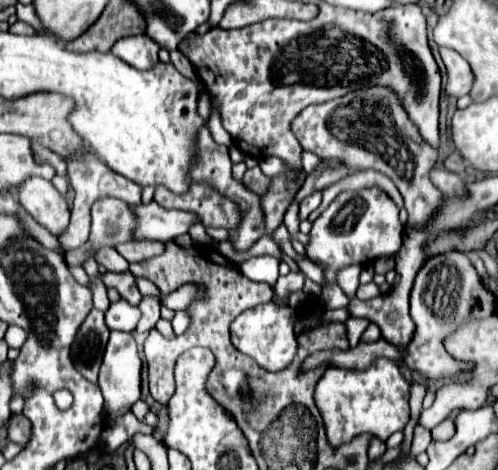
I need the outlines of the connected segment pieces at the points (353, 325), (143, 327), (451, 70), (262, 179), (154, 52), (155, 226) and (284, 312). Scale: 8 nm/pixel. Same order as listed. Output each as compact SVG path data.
M350 318L346 322L346 328L348 328L348 342L350 342L350 348L356 348L360 344L360 336L362 332L368 328L370 322L366 322L364 318Z
M142 298L140 310L142 310L142 318L140 318L134 332L136 334L148 334L160 318L160 300L158 298Z
M440 48L440 56L446 64L446 72L448 72L448 84L446 84L446 94L448 96L464 96L470 92L472 86L472 70L468 66L468 62L452 48Z
M254 166L254 168L246 170L246 174L244 174L244 178L242 178L242 184L244 184L250 192L254 192L254 194L260 196L260 194L266 192L266 186L270 184L270 178L262 174L260 166Z
M144 34L126 36L112 46L112 52L118 58L124 58L124 62L138 70L148 70L150 66L154 66L158 62L158 50L160 46Z
M154 200L150 204L130 206L136 226L132 230L132 240L158 240L166 242L176 238L178 234L186 234L188 226L198 220L196 214L182 212L182 210L166 210Z
M274 302L250 308L236 318L236 330L232 332L234 346L242 354L248 354L250 358L254 358L256 362L270 362L270 370L282 370L290 366L290 362L298 352L294 320L296 320L296 312L292 308L276 306Z

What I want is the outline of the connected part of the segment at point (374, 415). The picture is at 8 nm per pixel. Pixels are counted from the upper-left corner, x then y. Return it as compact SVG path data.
M384 356L374 358L368 370L347 370L329 367L316 386L316 402L326 422L326 432L332 446L348 442L356 434L372 434L386 440L390 434L404 430L410 420L410 386L402 378L398 366Z

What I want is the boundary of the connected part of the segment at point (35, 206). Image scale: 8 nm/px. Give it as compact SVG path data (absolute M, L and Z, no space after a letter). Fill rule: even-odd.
M30 176L22 184L18 184L16 190L20 204L46 230L58 236L60 230L68 226L68 218L70 218L68 204L50 180L40 176Z

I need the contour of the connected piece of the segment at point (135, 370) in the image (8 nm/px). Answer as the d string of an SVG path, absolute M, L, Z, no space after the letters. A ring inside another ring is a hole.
M112 332L106 352L104 352L104 360L100 366L100 390L104 396L104 410L108 418L116 418L126 414L132 404L140 398L140 368L142 368L142 360L138 356L136 350L136 342L132 338L132 334L128 332Z

